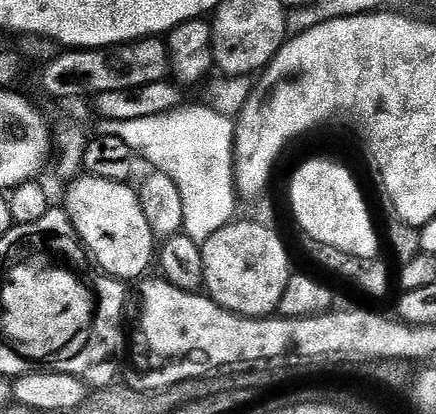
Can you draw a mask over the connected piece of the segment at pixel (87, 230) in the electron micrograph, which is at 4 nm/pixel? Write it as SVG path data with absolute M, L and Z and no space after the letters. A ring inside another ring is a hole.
M87 175L76 177L67 189L68 214L71 215L91 260L96 260L107 276L117 277L122 282L132 283L135 277L143 278L143 273L154 265L154 258L158 253L158 237L146 221L137 190L123 181Z

